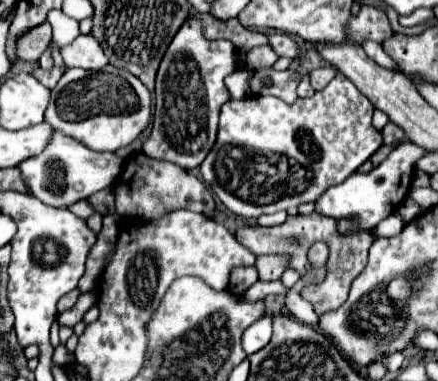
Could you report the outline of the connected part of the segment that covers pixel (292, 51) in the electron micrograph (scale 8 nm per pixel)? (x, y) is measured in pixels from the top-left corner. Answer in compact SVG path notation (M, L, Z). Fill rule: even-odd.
M272 33L268 37L268 45L272 47L272 51L276 51L278 57L298 57L300 49L298 43L294 39L290 39L288 33Z

